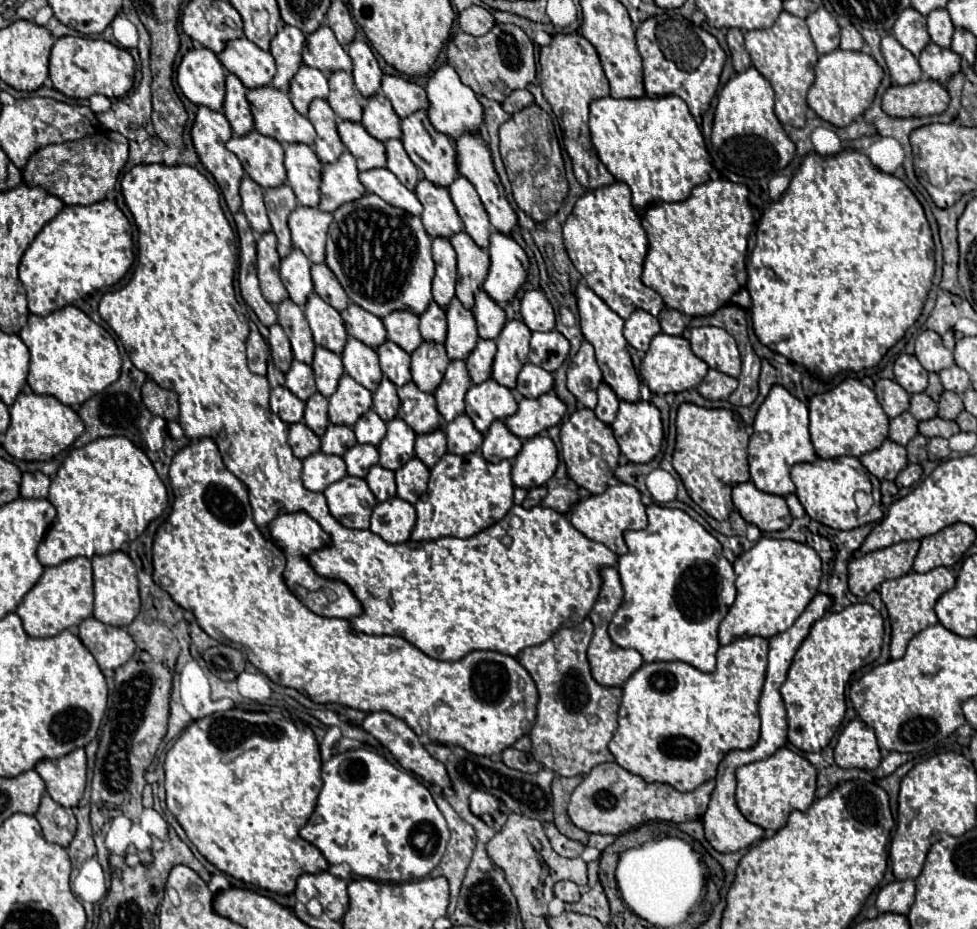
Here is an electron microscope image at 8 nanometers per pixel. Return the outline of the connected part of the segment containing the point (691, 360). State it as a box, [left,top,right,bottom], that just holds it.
[641,333,709,395]

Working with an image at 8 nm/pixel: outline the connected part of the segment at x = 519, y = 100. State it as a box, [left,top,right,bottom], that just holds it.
[503,89,533,113]

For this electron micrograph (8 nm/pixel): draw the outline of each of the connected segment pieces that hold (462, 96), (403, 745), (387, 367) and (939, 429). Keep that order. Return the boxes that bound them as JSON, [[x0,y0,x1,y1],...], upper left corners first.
[[427,65,483,139],[363,711,449,787],[377,341,411,385],[919,417,959,439]]

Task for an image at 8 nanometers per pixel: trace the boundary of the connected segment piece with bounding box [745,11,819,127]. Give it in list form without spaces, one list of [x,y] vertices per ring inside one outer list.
[[[783,11],[775,25],[769,29],[747,31],[745,33],[745,49],[751,55],[755,69],[771,83],[775,91],[775,115],[783,125],[803,127],[807,113],[807,91],[815,83],[815,65],[819,53],[815,51],[813,39],[809,35],[805,19],[799,19],[787,11]]]

